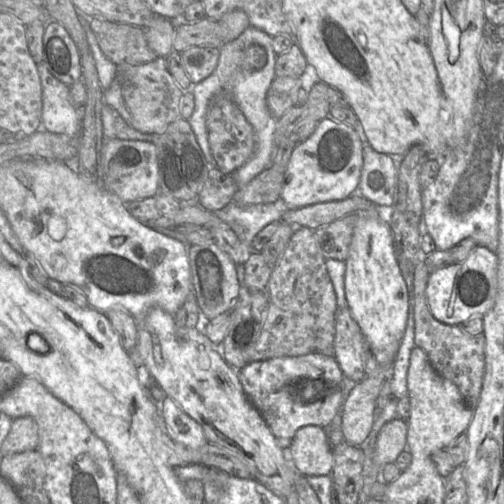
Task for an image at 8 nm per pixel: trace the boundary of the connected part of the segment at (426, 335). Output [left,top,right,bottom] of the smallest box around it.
[413,261,485,410]

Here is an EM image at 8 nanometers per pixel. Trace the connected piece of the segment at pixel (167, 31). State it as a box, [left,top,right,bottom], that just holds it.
[143,15,187,58]

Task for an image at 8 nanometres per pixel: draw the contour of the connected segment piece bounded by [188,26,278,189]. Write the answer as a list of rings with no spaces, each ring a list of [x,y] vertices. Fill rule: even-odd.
[[[249,26],[239,37],[230,42],[224,43],[220,47],[220,57],[214,72],[206,79],[189,87],[194,95],[195,108],[193,114],[188,119],[188,122],[193,129],[199,146],[206,158],[208,170],[210,166],[215,165],[207,130],[207,111],[209,103],[213,97],[227,90],[254,128],[255,148],[253,154],[241,167],[232,173],[239,189],[245,187],[273,161],[277,120],[269,112],[266,103],[267,92],[272,81],[276,77],[275,64],[278,54],[274,51],[272,44],[273,37],[271,35],[259,28]],[[252,44],[262,46],[267,53],[267,62],[260,70],[247,70],[243,68],[243,52]]]

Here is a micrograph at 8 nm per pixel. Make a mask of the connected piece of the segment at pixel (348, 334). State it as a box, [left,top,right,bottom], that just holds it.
[333,308,365,383]

